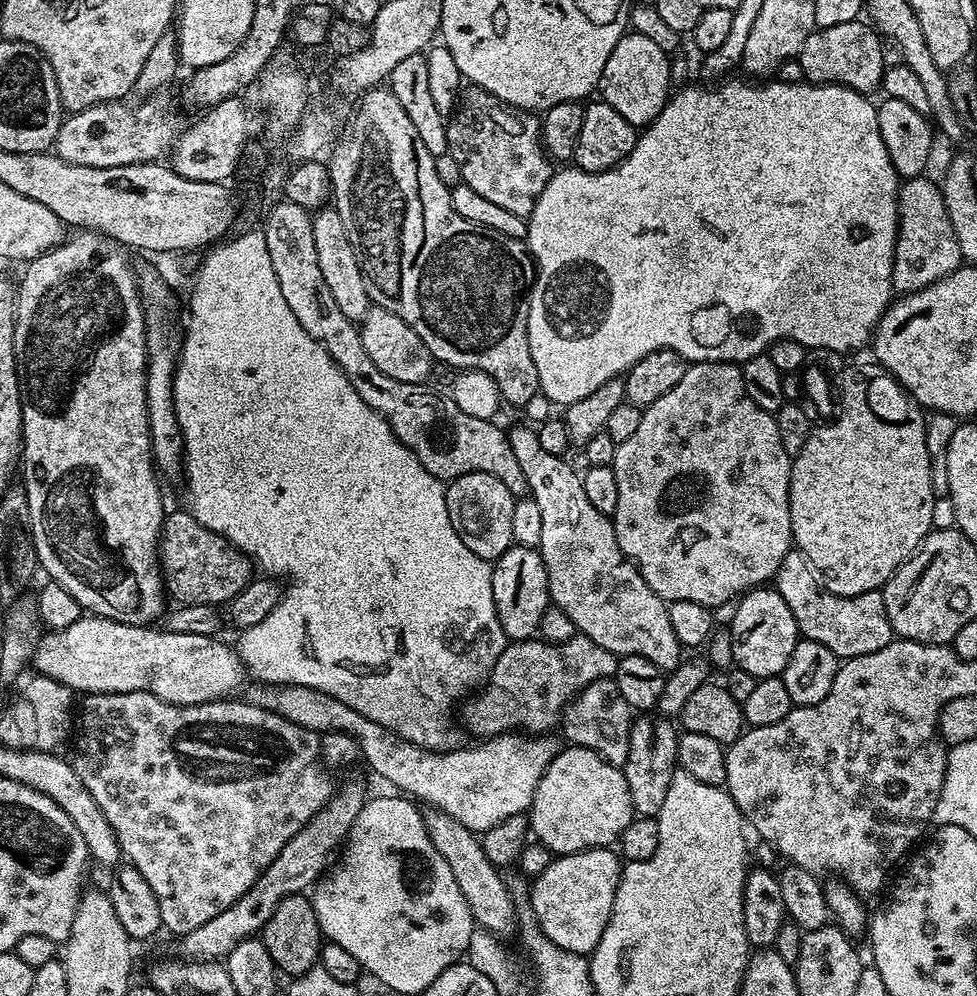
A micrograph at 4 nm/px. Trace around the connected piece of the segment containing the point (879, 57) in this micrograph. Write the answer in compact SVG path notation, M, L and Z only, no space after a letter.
M857 18L842 22L842 26L817 28L802 42L798 57L805 81L813 84L841 84L856 92L872 94L884 83L885 41L871 23Z

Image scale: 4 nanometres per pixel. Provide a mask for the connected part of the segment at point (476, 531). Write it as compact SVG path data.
M485 472L462 474L447 485L444 497L450 522L458 538L466 542L466 550L474 550L478 558L494 562L506 549L513 547L511 531L517 497L508 489L506 482Z

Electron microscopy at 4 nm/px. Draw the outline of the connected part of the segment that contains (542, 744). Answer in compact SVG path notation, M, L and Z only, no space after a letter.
M301 684L261 688L264 688L258 697L261 708L317 734L350 734L360 744L362 760L386 783L393 784L396 787L393 789L417 801L425 800L425 805L442 809L450 818L462 822L462 826L475 834L483 834L490 830L490 826L498 826L498 822L514 814L527 813L532 807L538 782L542 782L542 774L546 774L558 751L558 744L551 740L551 735L505 730L481 739L481 744L473 748L457 747L455 750L430 752L427 748L397 738L389 728L358 714L358 710L346 706L346 702L338 702L338 698L322 690Z

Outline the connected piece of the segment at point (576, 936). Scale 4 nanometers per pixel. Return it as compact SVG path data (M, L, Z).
M611 847L557 855L531 881L535 927L562 950L588 956L598 946L606 922L610 922L621 871L621 857Z

